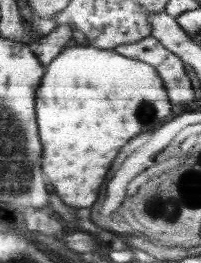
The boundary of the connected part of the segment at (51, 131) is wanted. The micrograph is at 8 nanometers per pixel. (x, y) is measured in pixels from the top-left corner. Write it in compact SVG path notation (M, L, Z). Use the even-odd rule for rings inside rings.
M72 44L64 48L61 55L47 68L47 79L43 79L43 91L39 91L39 127L41 127L41 135L43 135L43 145L47 147L47 155L45 155L45 173L51 177L51 181L57 185L59 195L63 197L63 201L67 201L67 205L75 205L75 207L93 207L97 203L97 199L101 197L101 189L105 183L105 177L109 173L109 163L113 163L113 159L117 157L119 149L123 147L131 137L139 135L139 133L147 133L157 129L165 117L171 113L171 103L169 103L169 93L163 93L162 76L158 74L158 70L143 60L131 59L116 52L114 49L103 49L97 46Z

